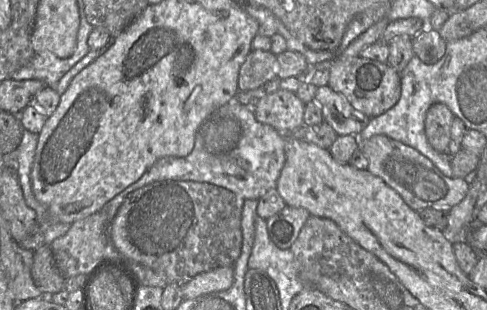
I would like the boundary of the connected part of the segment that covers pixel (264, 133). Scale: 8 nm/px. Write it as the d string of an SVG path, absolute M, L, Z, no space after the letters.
M237 100L217 108L209 114L196 131L192 152L185 157L167 156L157 160L135 183L116 195L104 207L106 212L106 235L110 235L110 223L128 194L136 189L163 180L185 180L207 182L224 187L243 199L259 199L270 189L276 189L277 180L285 164L285 135L268 124L257 121L253 108L239 103Z

